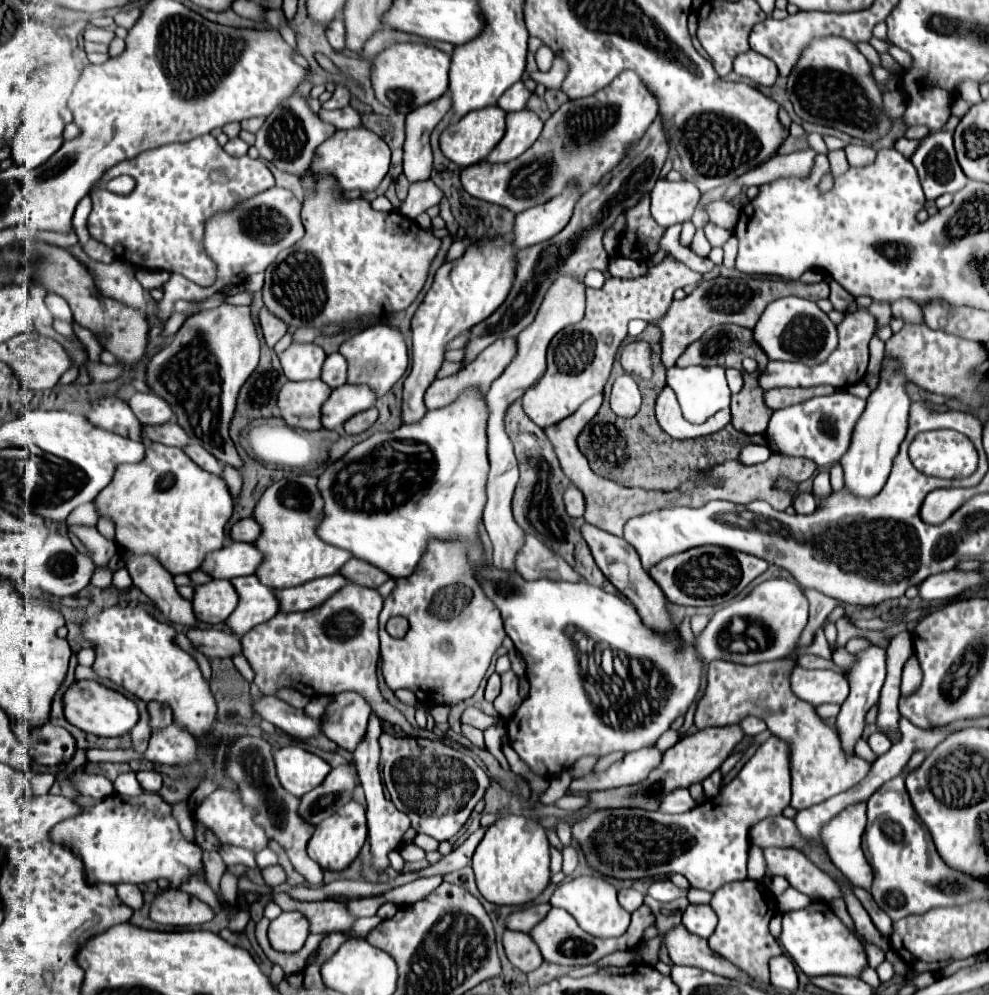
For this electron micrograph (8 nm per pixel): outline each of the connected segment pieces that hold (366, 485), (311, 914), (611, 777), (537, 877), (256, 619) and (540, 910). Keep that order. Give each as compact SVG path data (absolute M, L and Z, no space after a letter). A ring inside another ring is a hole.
M467 388L449 406L429 410L421 422L401 426L393 432L375 432L353 446L317 478L317 488L325 502L317 536L327 544L351 552L355 558L379 566L393 578L405 578L415 570L429 538L477 538L487 500L487 416L485 394L479 388Z
M281 892L281 894L273 894L273 900L281 906L283 912L301 912L307 920L309 920L309 930L311 932L343 932L347 928L351 928L351 924L355 922L355 918L347 912L345 902L343 900L313 900L313 902L303 902L303 900L295 900L289 894Z
M657 746L641 748L635 752L625 754L621 760L611 764L601 774L587 774L585 778L573 780L569 784L569 790L607 790L617 786L631 786L643 782L651 770L655 770L661 764L663 752Z
M507 814L487 828L473 854L477 888L487 902L497 906L523 906L533 902L549 884L549 840L541 826L525 816Z
M255 574L237 577L235 590L239 596L239 604L225 622L233 634L243 636L253 626L267 622L279 612L279 602L275 600L271 588L259 584Z
M533 904L529 908L515 910L507 918L507 928L519 930L519 932L529 932L533 926L537 926L547 916L549 910L551 910L549 904Z

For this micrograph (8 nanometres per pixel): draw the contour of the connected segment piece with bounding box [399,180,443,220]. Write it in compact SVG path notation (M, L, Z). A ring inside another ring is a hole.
M421 180L413 182L409 188L407 200L401 204L399 212L411 220L415 220L419 214L423 214L427 208L437 206L439 200L443 198L443 192L431 182L431 180Z

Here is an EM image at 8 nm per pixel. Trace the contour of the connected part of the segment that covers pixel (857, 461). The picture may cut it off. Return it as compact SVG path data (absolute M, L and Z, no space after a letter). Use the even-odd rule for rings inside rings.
M889 360L879 374L879 386L867 398L865 414L855 424L851 446L841 458L841 466L845 470L845 486L855 492L855 496L871 498L879 494L887 482L891 462L895 458L895 452L899 452L899 444L903 442L907 432L911 400L905 394L905 384L907 382L899 372L899 364L895 360Z

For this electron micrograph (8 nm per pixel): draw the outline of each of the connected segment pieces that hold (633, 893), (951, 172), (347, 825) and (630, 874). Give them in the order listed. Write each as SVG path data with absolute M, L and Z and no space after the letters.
M621 888L619 890L619 904L629 910L629 912L635 912L641 904L643 904L643 894L637 892L635 888Z
M935 132L923 138L917 152L911 156L919 172L919 180L927 200L941 194L955 194L967 184L967 176L957 164L953 150L953 132Z
M349 802L347 806L339 808L331 818L317 824L313 838L309 840L307 852L309 856L323 868L331 872L341 872L351 866L351 862L357 858L359 850L363 848L367 838L367 824L365 824L365 808L357 802Z
M771 736L763 742L751 760L741 768L737 778L721 786L719 796L705 800L683 814L649 812L641 808L615 808L595 810L573 824L573 836L581 842L585 858L591 868L611 878L655 878L669 874L683 874L693 888L715 892L721 886L747 878L747 852L749 852L749 830L769 818L779 816L791 800L791 748L781 738Z

